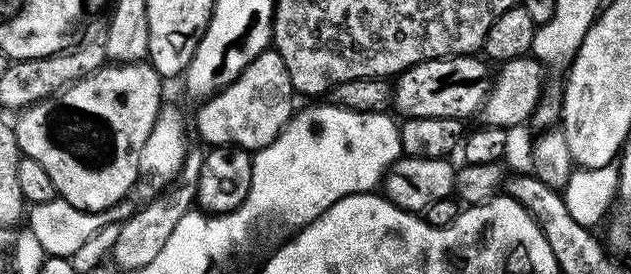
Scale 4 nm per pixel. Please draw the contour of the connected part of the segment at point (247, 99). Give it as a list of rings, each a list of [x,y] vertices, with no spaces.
[[[267,51],[252,59],[248,67],[230,85],[205,98],[198,109],[198,133],[211,146],[238,145],[257,151],[272,144],[286,128],[292,114],[296,94],[288,79],[288,67],[282,65],[280,55]]]

